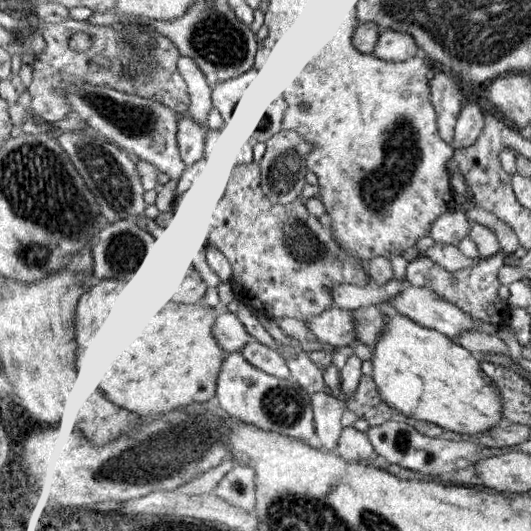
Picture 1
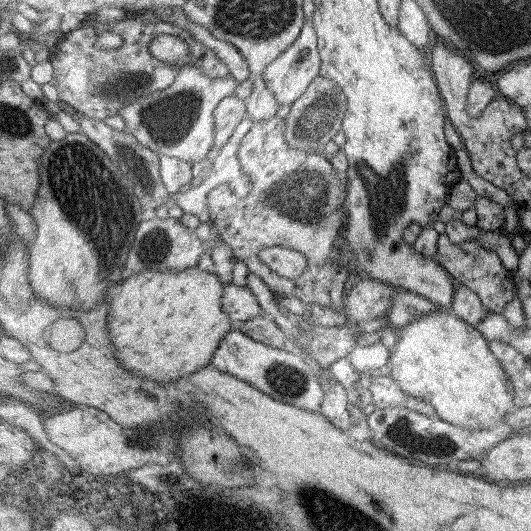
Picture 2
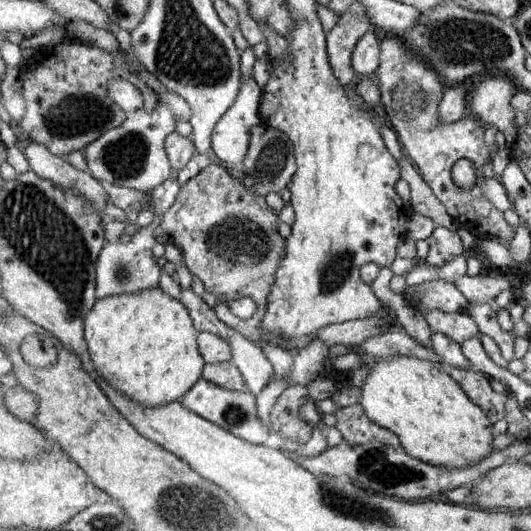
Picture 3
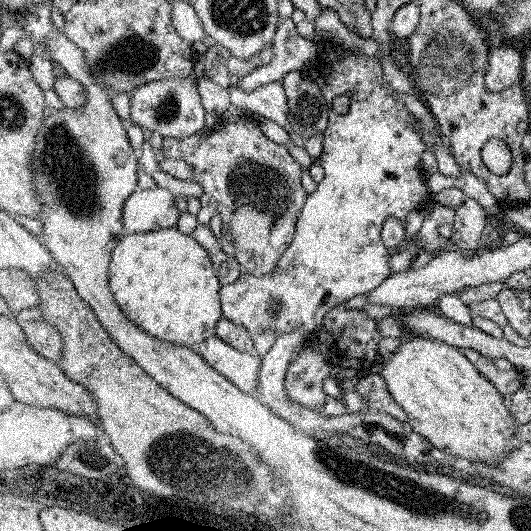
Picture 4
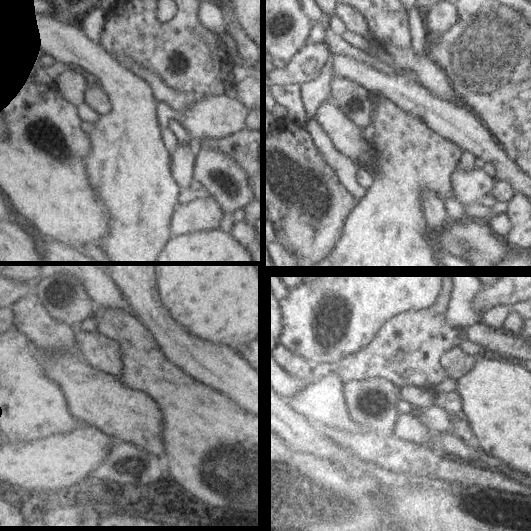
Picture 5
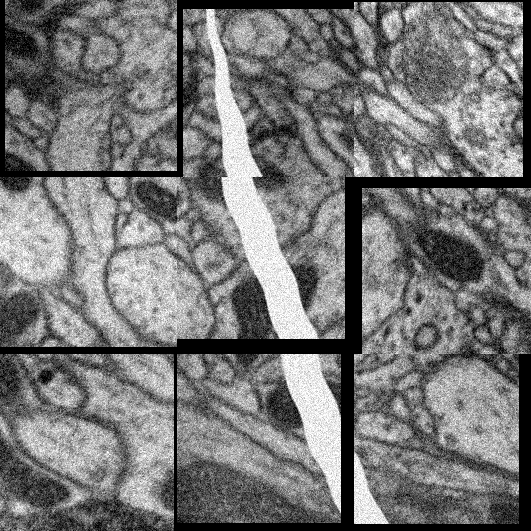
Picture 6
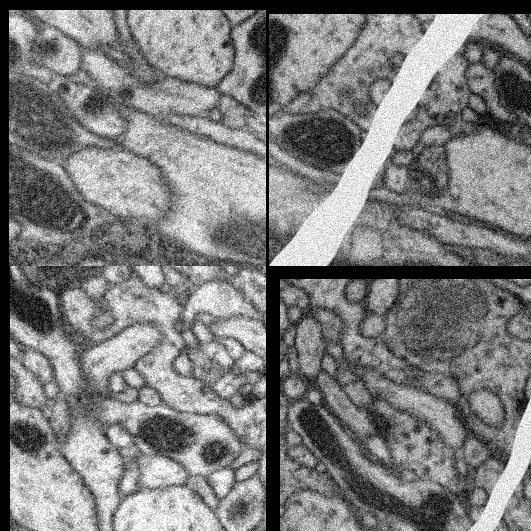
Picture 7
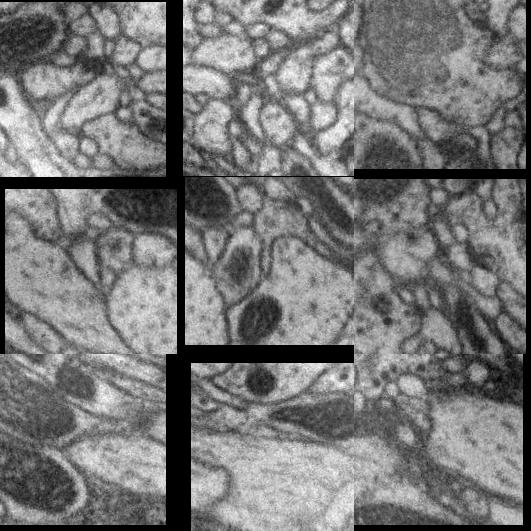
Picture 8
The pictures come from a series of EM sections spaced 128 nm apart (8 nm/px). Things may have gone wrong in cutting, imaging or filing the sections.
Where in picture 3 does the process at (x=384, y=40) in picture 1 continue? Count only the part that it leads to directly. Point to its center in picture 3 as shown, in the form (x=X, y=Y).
(x=366, y=59)

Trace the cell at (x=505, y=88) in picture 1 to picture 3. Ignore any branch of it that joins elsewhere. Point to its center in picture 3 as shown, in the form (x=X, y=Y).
(x=493, y=103)

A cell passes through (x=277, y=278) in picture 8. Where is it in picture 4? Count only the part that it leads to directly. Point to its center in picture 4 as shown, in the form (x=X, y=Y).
(x=373, y=154)

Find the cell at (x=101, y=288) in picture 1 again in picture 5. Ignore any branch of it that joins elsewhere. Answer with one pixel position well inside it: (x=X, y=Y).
(x=209, y=281)

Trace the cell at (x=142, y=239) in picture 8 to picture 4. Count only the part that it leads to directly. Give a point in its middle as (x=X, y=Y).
(x=153, y=210)

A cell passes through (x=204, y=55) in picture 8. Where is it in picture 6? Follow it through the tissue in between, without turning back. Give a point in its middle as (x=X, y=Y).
(x=303, y=24)

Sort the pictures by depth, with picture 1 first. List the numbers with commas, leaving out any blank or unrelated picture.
1, 2, 3, 4, 5, 6, 7, 8

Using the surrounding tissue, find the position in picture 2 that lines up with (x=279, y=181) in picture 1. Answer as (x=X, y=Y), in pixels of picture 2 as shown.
(x=304, y=140)

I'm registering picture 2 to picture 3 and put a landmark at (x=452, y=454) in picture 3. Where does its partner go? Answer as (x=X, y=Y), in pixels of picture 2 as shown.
(x=484, y=425)

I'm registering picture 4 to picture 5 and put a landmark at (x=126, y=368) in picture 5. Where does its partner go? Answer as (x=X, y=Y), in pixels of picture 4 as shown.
(x=79, y=356)

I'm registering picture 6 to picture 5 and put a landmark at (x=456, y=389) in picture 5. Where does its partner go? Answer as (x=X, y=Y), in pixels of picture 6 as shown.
(x=410, y=382)

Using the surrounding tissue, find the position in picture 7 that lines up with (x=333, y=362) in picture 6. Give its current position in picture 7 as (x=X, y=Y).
(x=329, y=101)

